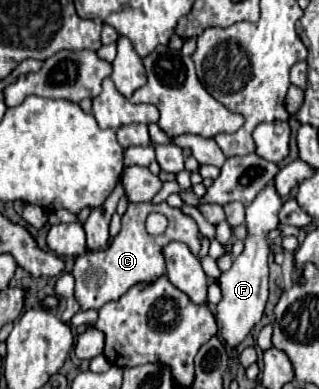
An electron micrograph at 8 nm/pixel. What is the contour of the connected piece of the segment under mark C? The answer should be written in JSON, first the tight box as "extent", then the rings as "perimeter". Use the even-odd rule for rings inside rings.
{"extent":[73,202,201,310],"perimeter":[[[167,202],[161,204],[129,204],[127,212],[123,214],[123,226],[121,232],[113,238],[113,242],[97,252],[87,250],[85,254],[77,256],[75,266],[73,266],[73,274],[75,274],[75,298],[81,306],[81,310],[89,310],[95,308],[99,310],[103,304],[119,300],[131,286],[139,284],[139,282],[153,282],[159,276],[165,274],[165,260],[161,254],[161,248],[173,240],[185,242],[193,254],[199,254],[201,250],[201,232],[195,224],[195,220],[187,214],[183,214],[177,208],[171,208]],[[151,212],[161,212],[167,216],[169,226],[161,236],[151,236],[145,230],[145,220]]]}

